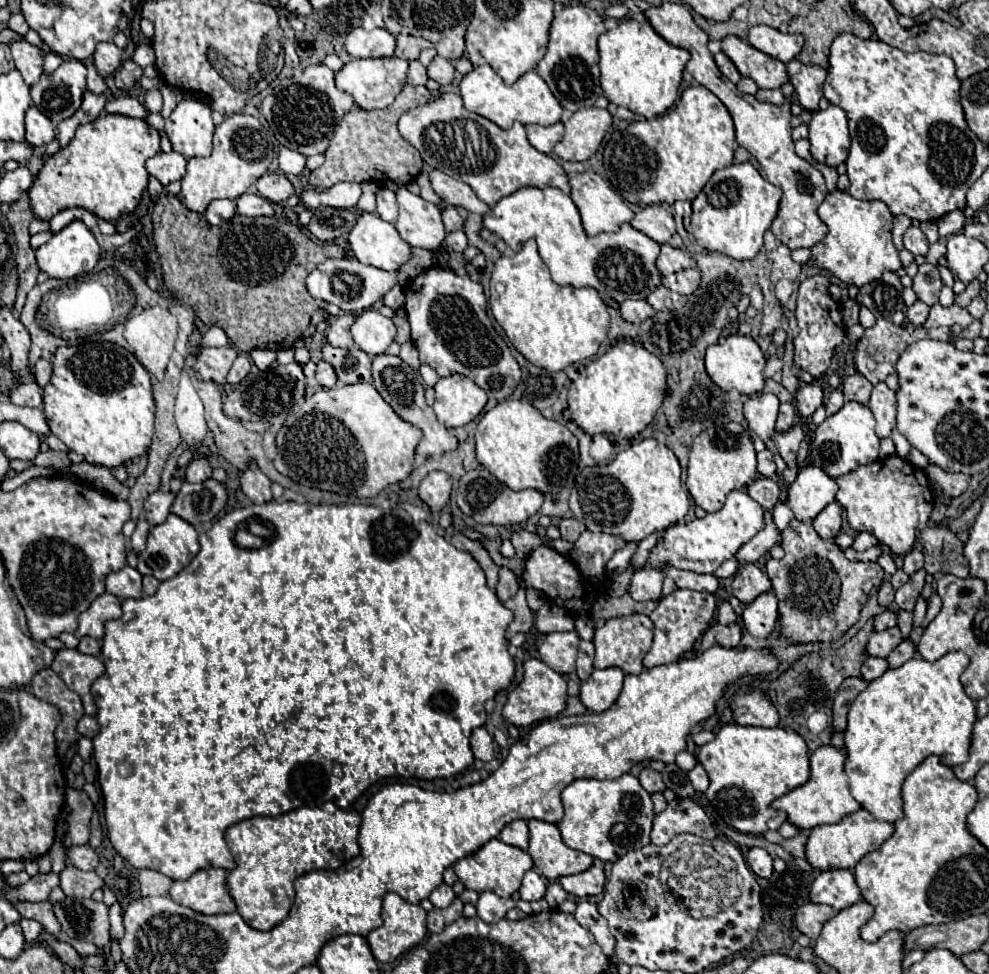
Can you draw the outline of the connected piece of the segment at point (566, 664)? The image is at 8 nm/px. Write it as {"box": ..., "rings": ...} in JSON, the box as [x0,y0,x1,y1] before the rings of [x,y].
{"box":[538,632,580,674],"rings":[[[552,632],[538,646],[540,660],[546,662],[558,674],[568,674],[576,670],[580,636],[576,632]]]}

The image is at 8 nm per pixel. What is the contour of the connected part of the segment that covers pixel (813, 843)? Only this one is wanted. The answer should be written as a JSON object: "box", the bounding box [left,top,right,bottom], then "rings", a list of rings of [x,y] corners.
{"box":[806,808,894,870],"rings":[[[860,808],[858,812],[842,818],[842,822],[812,828],[810,836],[808,836],[808,844],[806,844],[806,858],[812,868],[820,868],[820,870],[848,868],[848,870],[852,870],[862,856],[866,856],[872,850],[878,850],[892,834],[894,834],[892,822],[880,822],[868,810]]]}

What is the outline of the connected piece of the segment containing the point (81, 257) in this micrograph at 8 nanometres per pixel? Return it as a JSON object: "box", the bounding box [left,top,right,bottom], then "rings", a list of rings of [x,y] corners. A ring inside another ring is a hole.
{"box":[36,222,100,280],"rings":[[[72,222],[36,250],[36,262],[50,278],[66,280],[90,272],[100,258],[92,232],[82,222]]]}

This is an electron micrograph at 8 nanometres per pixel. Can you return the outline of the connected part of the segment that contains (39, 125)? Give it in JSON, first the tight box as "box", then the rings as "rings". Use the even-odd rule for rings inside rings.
{"box":[26,106,54,146],"rings":[[[30,106],[26,112],[26,140],[30,146],[44,146],[54,140],[54,126],[52,122],[36,108]]]}

